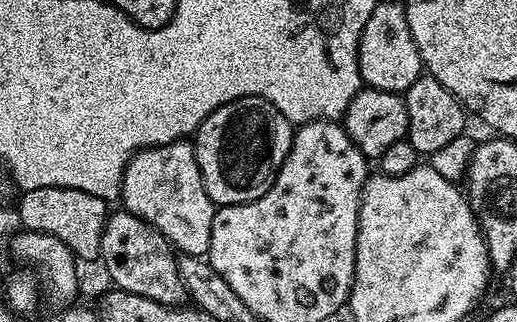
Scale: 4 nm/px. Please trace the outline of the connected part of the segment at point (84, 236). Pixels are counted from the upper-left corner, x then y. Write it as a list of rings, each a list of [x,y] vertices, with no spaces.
[[[39,186],[23,191],[21,197],[17,202],[17,210],[24,230],[45,232],[57,237],[82,262],[96,262],[100,258],[101,233],[109,214],[106,200],[91,193],[59,186]]]

